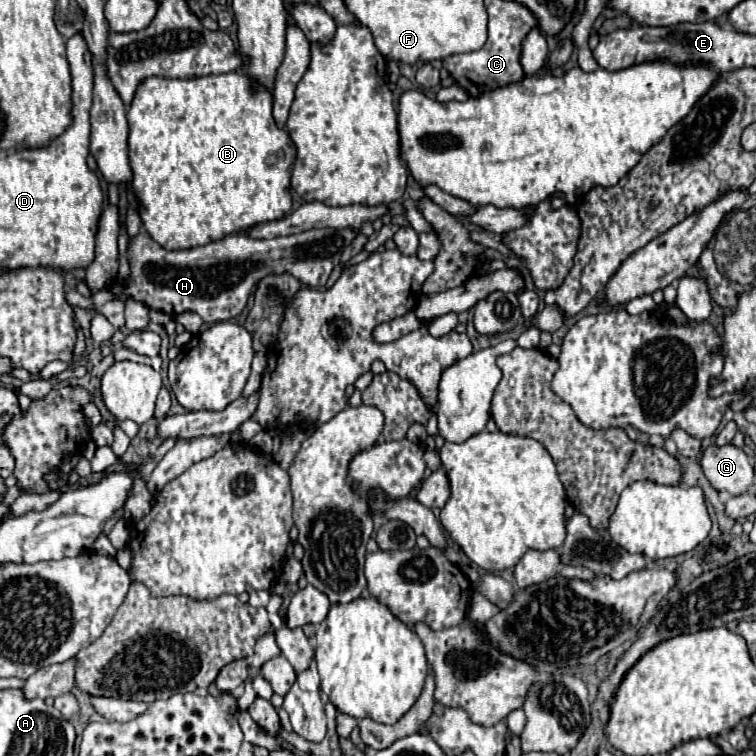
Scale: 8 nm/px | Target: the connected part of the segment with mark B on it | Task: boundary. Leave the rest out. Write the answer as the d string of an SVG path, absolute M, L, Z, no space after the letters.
M230 71L230 73L222 73L222 75L206 75L206 77L196 77L196 79L186 79L186 81L166 79L166 77L148 77L136 89L136 95L128 109L128 123L130 123L130 137L128 137L130 165L132 165L132 173L134 173L132 190L137 199L140 199L138 208L140 219L142 219L148 235L158 245L162 245L166 249L190 249L190 247L206 245L210 241L224 239L224 235L242 233L258 223L282 219L290 211L292 197L290 197L288 189L290 189L292 163L296 159L296 147L294 147L290 135L284 129L278 129L274 123L270 91L266 91L266 89L252 91L252 81L246 73Z

